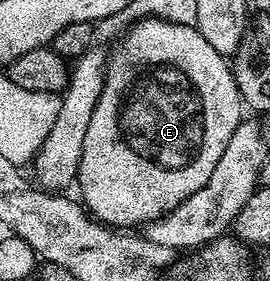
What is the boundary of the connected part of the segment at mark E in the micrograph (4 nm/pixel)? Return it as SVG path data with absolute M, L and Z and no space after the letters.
M141 19L134 25L137 26L126 35L121 50L114 57L112 54L108 58L103 95L99 97L99 103L95 105L95 115L91 115L91 124L87 127L87 135L83 139L83 155L76 180L76 184L81 185L82 198L80 197L80 200L84 208L96 220L110 227L137 227L133 225L144 227L151 221L165 217L175 207L179 207L179 203L195 195L195 191L199 191L203 183L211 179L211 171L215 171L215 163L219 163L223 151L227 151L227 143L231 135L235 135L235 127L239 127L239 123L243 120L241 92L233 77L230 62L223 55L219 55L219 51L215 51L215 47L211 47L211 43L203 39L203 35L199 35L196 27L156 19Z

